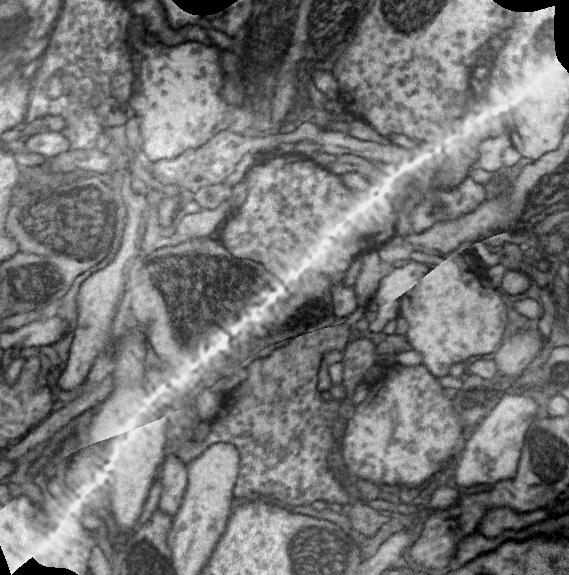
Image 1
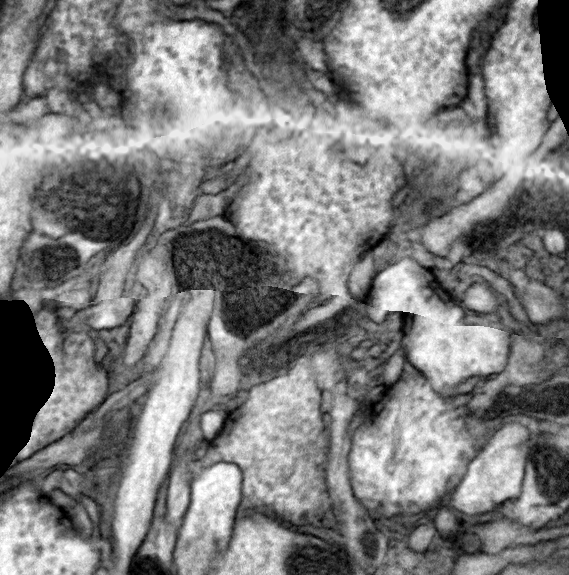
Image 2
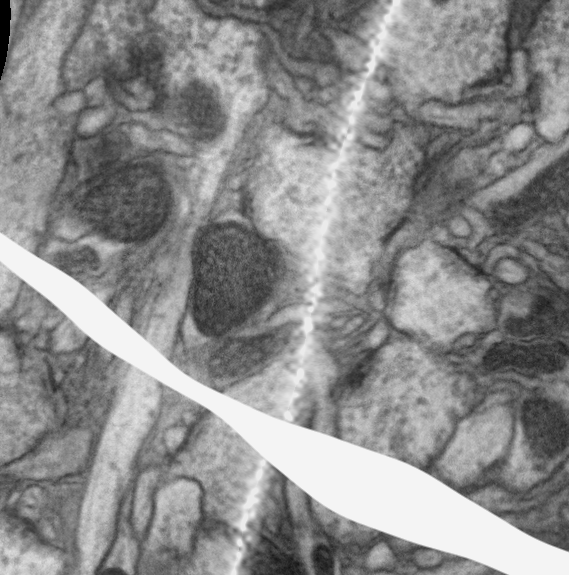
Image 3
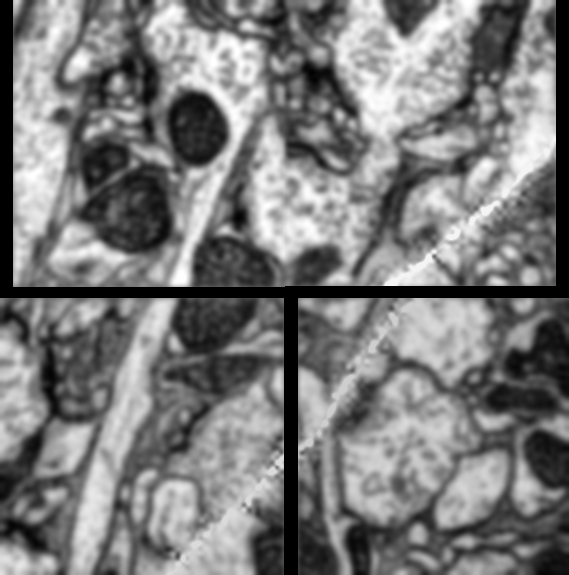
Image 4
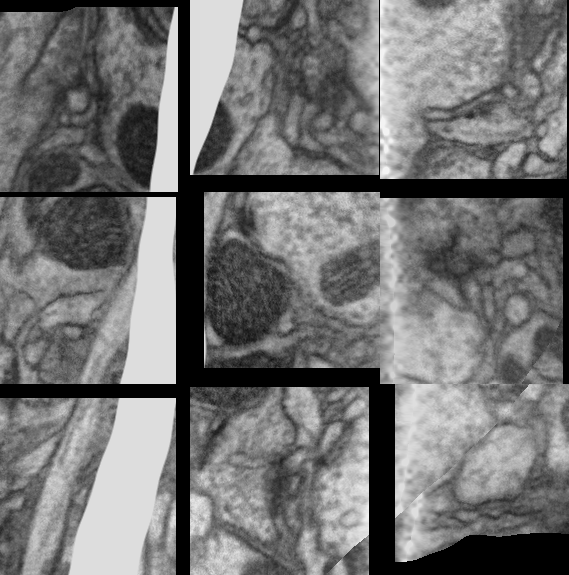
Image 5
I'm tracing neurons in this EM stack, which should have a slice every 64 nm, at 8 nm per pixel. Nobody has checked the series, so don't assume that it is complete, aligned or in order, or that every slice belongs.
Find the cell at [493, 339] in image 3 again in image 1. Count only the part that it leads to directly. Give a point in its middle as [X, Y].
[488, 369]

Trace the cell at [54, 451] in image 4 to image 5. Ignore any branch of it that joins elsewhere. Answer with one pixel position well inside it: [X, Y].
[30, 464]

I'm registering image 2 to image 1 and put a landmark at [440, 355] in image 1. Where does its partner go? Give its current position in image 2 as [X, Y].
[443, 375]

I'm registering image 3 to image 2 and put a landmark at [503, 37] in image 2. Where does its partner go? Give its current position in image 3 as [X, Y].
[546, 12]

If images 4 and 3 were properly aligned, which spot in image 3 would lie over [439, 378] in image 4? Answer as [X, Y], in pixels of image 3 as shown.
[435, 341]

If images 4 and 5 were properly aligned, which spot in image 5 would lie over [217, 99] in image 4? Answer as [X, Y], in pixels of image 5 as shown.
[225, 104]

